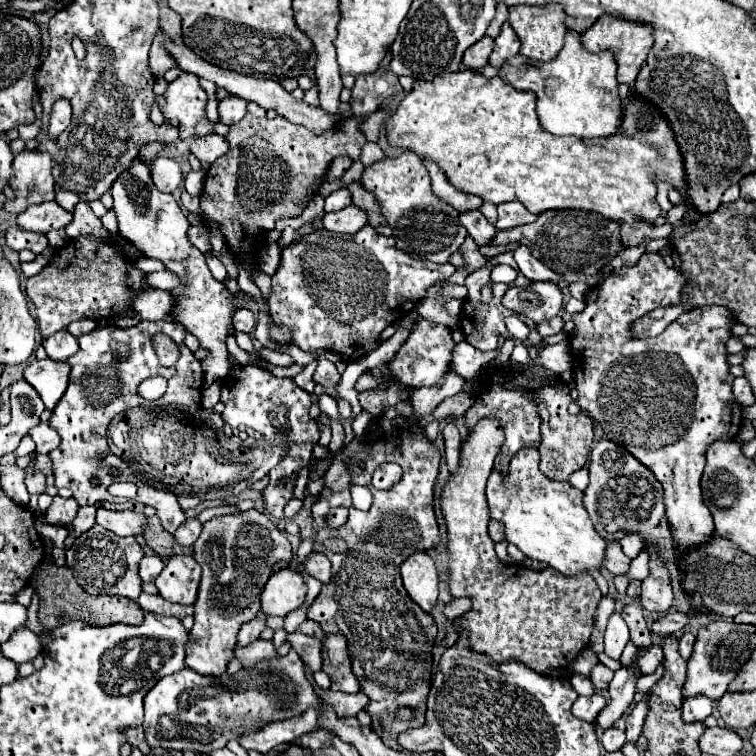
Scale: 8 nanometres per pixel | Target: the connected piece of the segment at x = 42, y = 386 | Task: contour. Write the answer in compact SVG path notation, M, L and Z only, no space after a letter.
M45 358L45 360L33 360L23 370L23 378L37 390L45 406L53 410L63 392L67 390L69 372L71 368L67 362L55 362L51 358Z

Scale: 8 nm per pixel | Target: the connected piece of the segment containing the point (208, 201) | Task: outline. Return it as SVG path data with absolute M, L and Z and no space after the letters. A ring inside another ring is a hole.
M247 114L231 126L227 140L229 152L215 160L205 176L201 192L201 220L203 224L217 224L225 238L227 250L235 262L247 270L253 280L253 266L249 264L249 246L261 244L263 230L273 230L281 218L297 218L305 210L313 186L321 180L329 164L337 156L359 160L365 136L359 130L361 118L343 118L335 132L317 136L303 126L295 126L285 118L253 118Z

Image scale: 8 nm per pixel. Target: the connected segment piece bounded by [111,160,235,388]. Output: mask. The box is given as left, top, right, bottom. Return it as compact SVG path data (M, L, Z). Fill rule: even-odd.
M133 160L131 168L123 172L113 184L111 194L113 194L113 210L117 214L119 236L131 242L145 258L161 260L169 272L179 276L179 286L169 290L169 294L173 296L171 318L199 340L199 348L205 348L209 352L209 356L201 360L201 368L205 374L203 388L211 386L215 380L225 378L231 368L225 340L235 312L235 306L231 304L233 294L223 286L223 282L213 280L205 264L203 252L199 252L187 240L189 222L183 210L179 208L179 204L171 194L163 194L155 188L149 176L149 166L145 162Z

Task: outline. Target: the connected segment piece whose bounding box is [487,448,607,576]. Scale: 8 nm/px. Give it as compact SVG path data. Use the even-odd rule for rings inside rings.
M535 448L519 450L515 458L511 458L507 474L493 468L487 480L491 518L505 526L505 540L515 544L527 558L545 562L565 576L599 568L607 548L607 542L595 532L581 498L583 492L569 482L557 482L543 476L539 470L539 452Z

